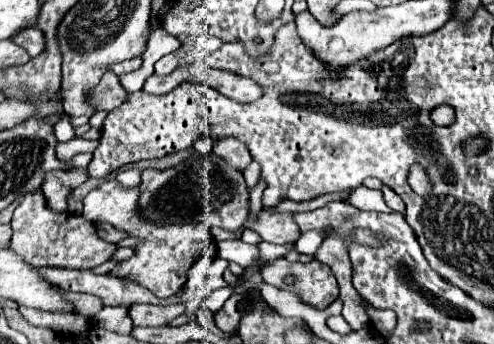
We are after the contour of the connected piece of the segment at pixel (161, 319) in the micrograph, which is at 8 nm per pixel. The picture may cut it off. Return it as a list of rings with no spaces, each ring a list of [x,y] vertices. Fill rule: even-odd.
[[[135,304],[129,308],[129,316],[135,326],[163,326],[171,324],[177,316],[185,312],[185,304],[171,306],[151,306],[151,304]]]

